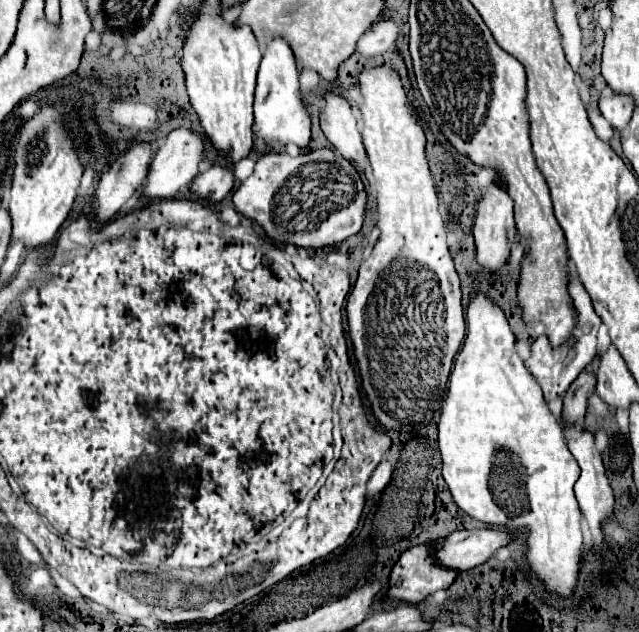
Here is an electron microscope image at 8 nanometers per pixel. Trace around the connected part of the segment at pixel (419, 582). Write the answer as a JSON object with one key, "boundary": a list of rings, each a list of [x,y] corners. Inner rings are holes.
{"boundary":[[[436,541],[410,547],[400,555],[390,575],[388,599],[418,605],[430,593],[454,583],[460,571],[446,571],[446,567],[438,567],[438,563],[434,563],[434,557],[430,555],[430,547],[434,547],[434,543]]]}

